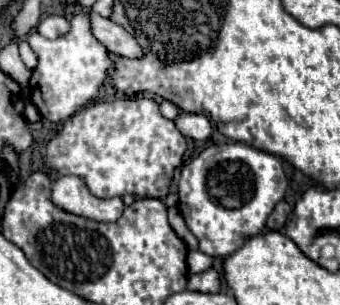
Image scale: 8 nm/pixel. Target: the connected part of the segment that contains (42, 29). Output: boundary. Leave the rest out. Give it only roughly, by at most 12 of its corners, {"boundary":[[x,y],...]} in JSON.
{"boundary":[[47,16],[37,26],[43,38],[55,40],[69,30],[63,16]]}

